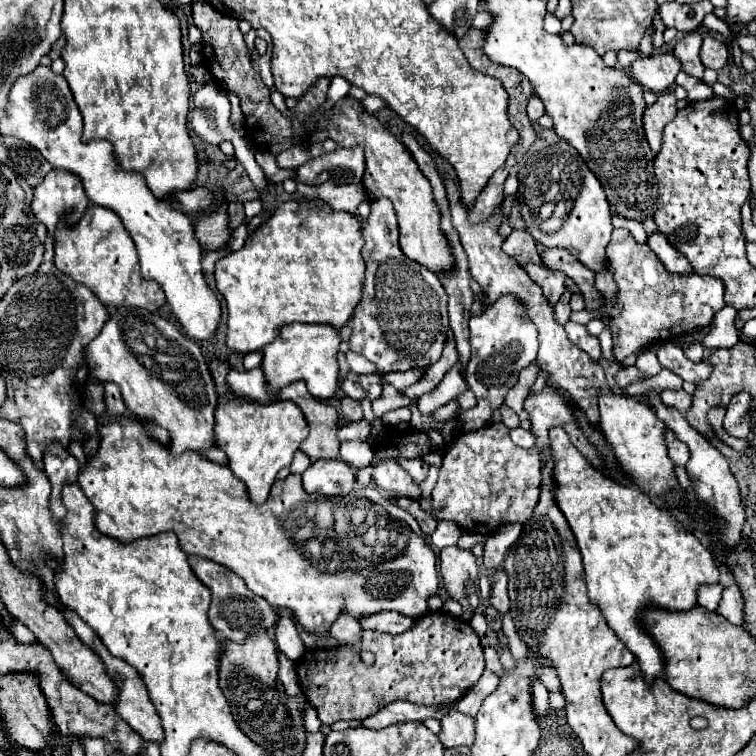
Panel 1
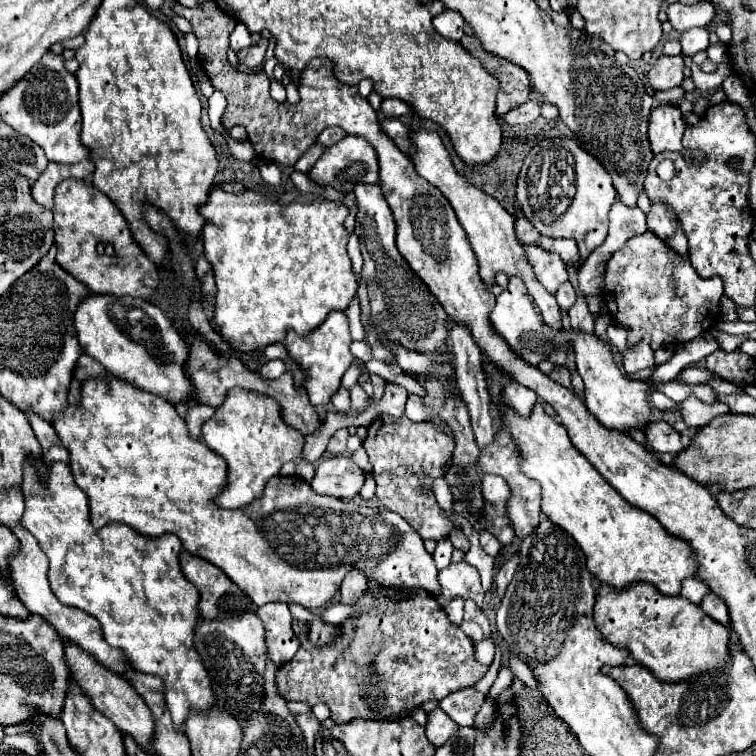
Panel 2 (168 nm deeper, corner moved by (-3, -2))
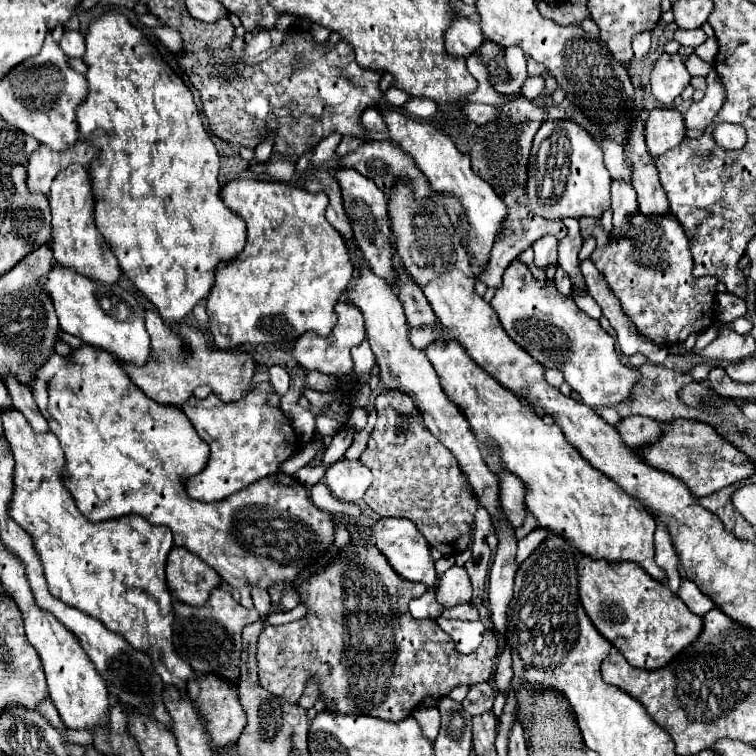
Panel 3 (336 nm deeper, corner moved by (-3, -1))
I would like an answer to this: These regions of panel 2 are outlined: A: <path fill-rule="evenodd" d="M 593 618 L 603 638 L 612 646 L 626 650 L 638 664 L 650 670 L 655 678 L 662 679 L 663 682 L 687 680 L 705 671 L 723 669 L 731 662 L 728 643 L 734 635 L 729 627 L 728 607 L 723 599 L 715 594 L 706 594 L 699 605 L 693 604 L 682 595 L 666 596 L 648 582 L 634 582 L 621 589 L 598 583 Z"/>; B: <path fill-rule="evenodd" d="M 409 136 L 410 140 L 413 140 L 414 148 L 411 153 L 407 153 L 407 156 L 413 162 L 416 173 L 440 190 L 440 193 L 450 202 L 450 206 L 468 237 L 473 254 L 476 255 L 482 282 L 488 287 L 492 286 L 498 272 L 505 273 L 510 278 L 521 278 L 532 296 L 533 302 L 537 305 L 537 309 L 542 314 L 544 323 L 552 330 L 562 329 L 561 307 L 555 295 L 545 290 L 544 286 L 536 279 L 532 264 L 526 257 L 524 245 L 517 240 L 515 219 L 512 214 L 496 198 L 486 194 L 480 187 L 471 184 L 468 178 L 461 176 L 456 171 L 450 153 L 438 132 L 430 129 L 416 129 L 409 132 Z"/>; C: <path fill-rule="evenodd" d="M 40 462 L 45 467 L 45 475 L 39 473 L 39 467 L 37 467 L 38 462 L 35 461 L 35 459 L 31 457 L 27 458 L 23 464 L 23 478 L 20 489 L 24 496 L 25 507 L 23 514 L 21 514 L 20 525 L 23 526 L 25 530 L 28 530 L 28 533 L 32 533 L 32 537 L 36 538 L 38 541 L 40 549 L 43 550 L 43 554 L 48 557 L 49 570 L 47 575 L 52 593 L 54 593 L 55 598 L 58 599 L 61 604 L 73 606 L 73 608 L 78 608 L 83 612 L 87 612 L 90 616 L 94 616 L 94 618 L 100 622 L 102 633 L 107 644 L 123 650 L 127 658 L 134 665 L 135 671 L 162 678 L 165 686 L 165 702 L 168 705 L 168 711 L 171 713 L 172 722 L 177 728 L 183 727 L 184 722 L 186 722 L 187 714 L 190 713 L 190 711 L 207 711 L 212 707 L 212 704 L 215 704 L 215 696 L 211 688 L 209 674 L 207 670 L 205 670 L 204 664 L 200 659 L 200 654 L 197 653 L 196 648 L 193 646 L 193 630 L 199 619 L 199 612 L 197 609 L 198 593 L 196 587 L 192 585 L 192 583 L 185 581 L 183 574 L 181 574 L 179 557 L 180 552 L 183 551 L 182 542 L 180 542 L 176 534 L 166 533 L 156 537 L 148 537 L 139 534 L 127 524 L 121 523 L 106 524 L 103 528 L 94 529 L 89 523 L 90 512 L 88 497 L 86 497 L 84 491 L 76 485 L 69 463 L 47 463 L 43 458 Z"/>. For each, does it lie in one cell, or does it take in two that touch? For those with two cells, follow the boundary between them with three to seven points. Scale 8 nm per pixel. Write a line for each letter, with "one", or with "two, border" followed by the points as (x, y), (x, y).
A: two, border (699, 605), (709, 617), (728, 627)
B: one
C: one

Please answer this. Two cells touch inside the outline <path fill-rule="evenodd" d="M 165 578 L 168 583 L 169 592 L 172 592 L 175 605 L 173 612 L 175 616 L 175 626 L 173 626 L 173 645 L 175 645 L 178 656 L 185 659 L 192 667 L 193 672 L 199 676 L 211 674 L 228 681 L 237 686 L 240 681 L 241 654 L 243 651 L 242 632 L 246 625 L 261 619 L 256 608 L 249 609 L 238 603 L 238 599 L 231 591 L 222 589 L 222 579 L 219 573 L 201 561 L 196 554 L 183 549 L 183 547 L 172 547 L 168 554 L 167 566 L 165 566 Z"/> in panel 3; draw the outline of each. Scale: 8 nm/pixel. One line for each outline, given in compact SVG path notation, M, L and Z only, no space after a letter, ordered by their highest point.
M178 546L172 547L168 554L165 578L176 602L194 607L205 605L213 589L223 585L216 570L196 554Z
M213 589L205 605L194 607L187 603L173 605L175 626L173 645L178 656L185 659L199 676L211 674L237 686L240 681L241 654L243 651L242 632L246 625L261 619L256 608L249 609L238 603L231 591Z

